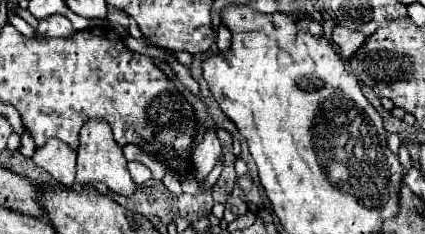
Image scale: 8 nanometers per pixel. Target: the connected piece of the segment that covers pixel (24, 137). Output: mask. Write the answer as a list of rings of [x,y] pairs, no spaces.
[[[27,130],[21,134],[19,151],[25,157],[31,158],[36,150],[33,138]]]

